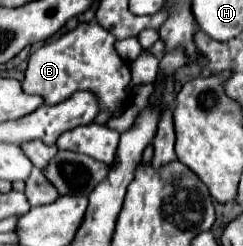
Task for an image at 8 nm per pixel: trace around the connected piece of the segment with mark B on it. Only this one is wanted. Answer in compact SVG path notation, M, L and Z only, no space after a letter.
M96 22L79 23L75 29L45 43L29 57L23 91L43 95L45 105L57 105L69 99L75 91L91 91L99 101L99 111L119 117L131 101L127 91L131 83L131 71L129 65L117 55L113 43L115 37Z

